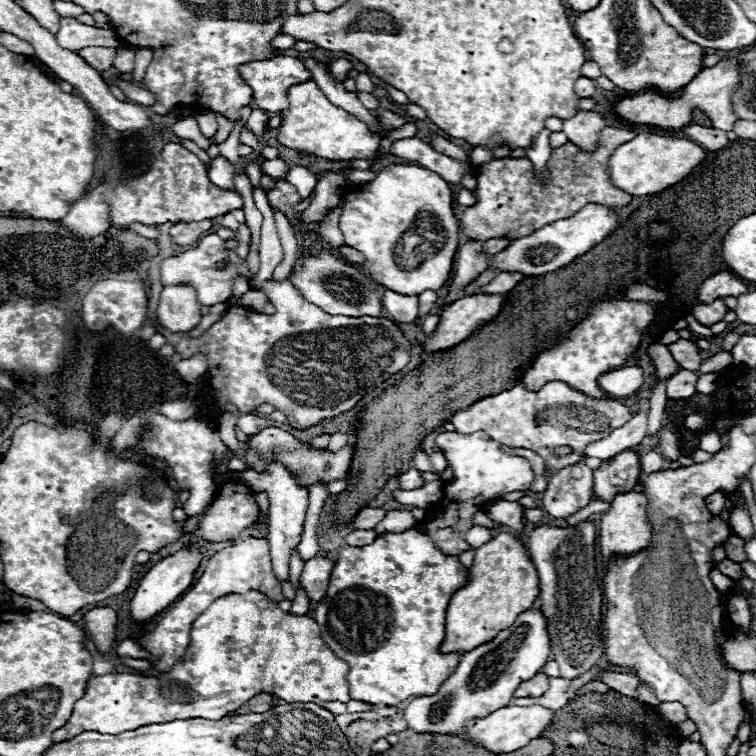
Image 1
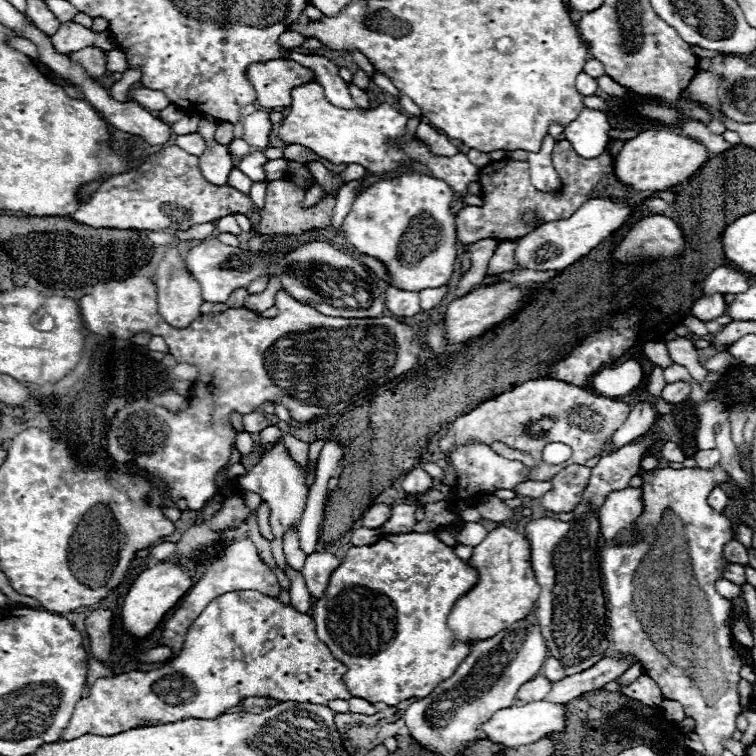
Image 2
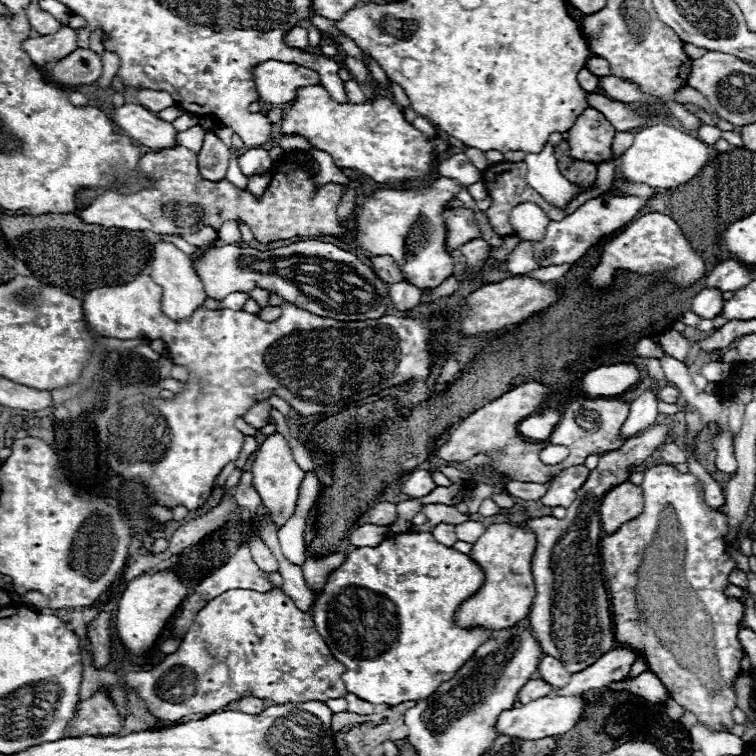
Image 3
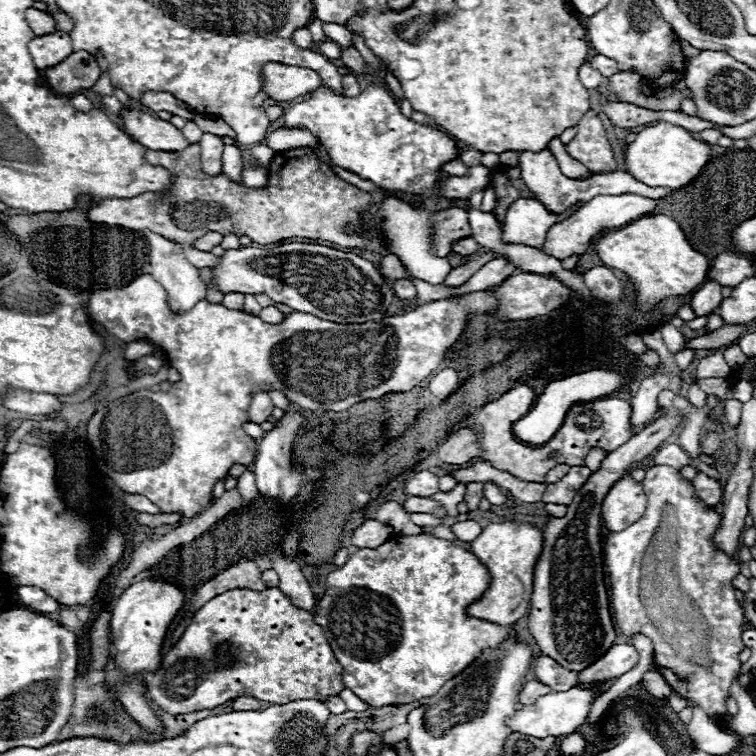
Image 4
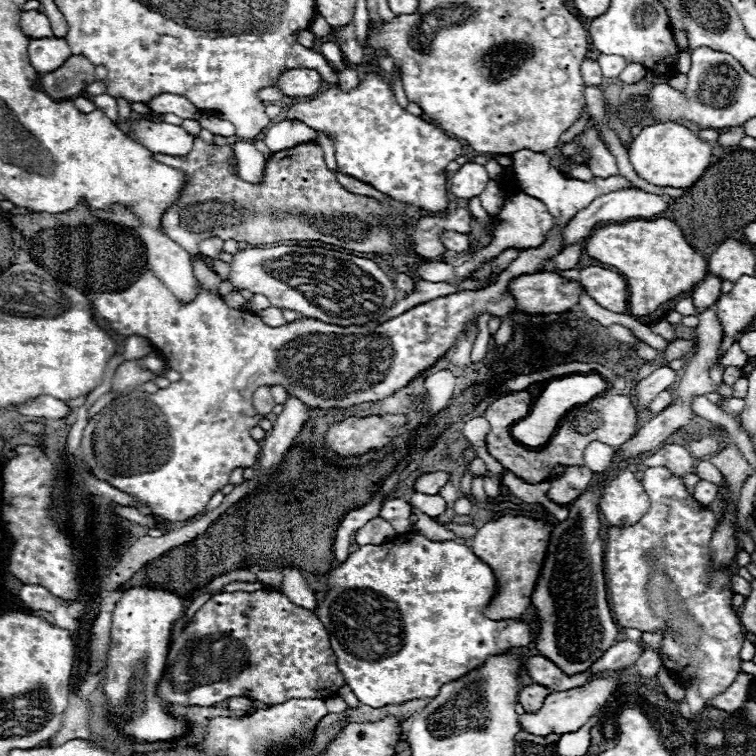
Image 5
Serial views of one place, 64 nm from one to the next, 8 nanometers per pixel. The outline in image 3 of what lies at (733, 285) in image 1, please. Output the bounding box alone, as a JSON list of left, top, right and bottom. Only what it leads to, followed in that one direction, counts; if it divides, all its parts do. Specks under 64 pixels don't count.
[706,258,752,292]

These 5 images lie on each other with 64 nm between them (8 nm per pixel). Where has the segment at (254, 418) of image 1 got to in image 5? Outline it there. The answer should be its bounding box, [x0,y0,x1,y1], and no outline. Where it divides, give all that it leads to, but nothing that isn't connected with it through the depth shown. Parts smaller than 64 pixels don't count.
[254,386,276,414]

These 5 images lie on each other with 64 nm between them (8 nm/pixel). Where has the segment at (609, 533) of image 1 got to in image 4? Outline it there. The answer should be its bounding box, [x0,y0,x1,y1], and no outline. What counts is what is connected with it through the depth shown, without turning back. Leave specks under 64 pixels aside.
[602,474,648,530]

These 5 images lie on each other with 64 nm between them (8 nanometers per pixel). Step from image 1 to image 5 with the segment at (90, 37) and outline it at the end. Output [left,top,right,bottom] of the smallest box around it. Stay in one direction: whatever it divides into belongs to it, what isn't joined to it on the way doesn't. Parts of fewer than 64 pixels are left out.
[28,38,70,72]

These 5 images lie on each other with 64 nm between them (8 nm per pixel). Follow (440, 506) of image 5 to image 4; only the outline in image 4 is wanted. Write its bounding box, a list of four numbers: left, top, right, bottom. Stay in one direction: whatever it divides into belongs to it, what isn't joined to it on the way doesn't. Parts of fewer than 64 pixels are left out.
[404,496,440,514]

